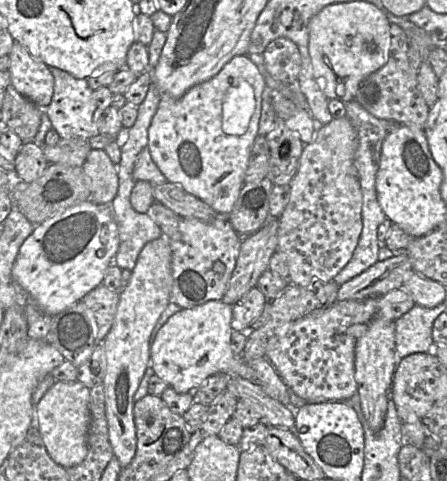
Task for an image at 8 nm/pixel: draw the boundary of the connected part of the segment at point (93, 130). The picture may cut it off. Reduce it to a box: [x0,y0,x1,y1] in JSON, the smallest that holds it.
[32,66,99,148]

